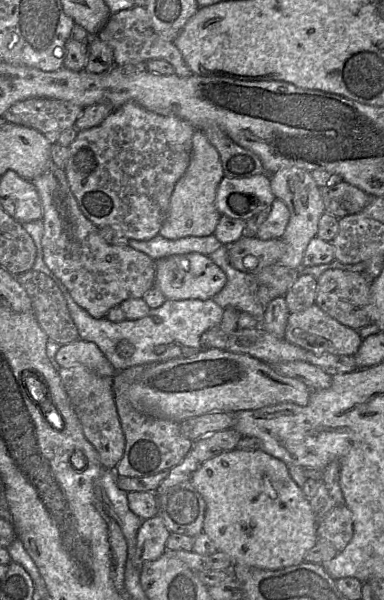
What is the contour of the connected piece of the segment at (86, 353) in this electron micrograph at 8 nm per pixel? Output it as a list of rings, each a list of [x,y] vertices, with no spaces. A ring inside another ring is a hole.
[[[84,340],[62,345],[55,355],[55,361],[59,367],[83,366],[99,376],[113,378],[117,373],[99,347]]]

